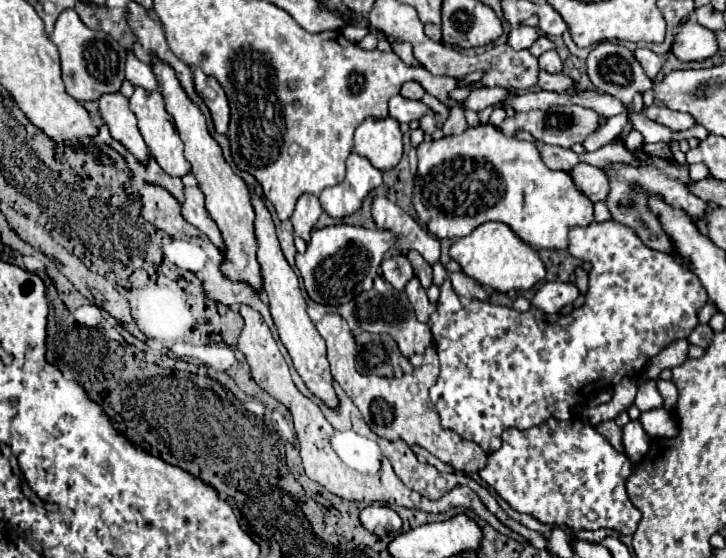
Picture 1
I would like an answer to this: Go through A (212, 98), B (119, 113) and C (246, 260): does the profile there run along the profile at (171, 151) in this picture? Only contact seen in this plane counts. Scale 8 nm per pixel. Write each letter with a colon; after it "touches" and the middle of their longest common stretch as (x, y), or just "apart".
A: apart
B: touches (138, 129)
C: touches (175, 129)

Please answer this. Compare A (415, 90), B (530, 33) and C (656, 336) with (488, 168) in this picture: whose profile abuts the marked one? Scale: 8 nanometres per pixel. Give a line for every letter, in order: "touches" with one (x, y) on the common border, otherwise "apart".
A: apart
B: apart
C: touches (575, 226)

